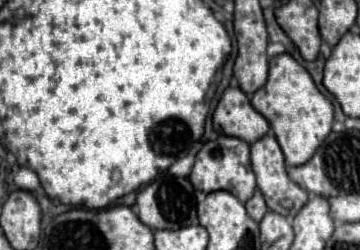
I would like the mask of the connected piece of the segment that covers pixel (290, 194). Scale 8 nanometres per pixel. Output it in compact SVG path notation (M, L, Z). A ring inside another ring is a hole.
M265 135L263 139L259 139L251 145L251 167L253 167L253 173L257 177L257 187L263 193L267 207L283 217L295 217L301 211L301 207L307 203L309 193L287 177L283 151L281 151L275 135Z

